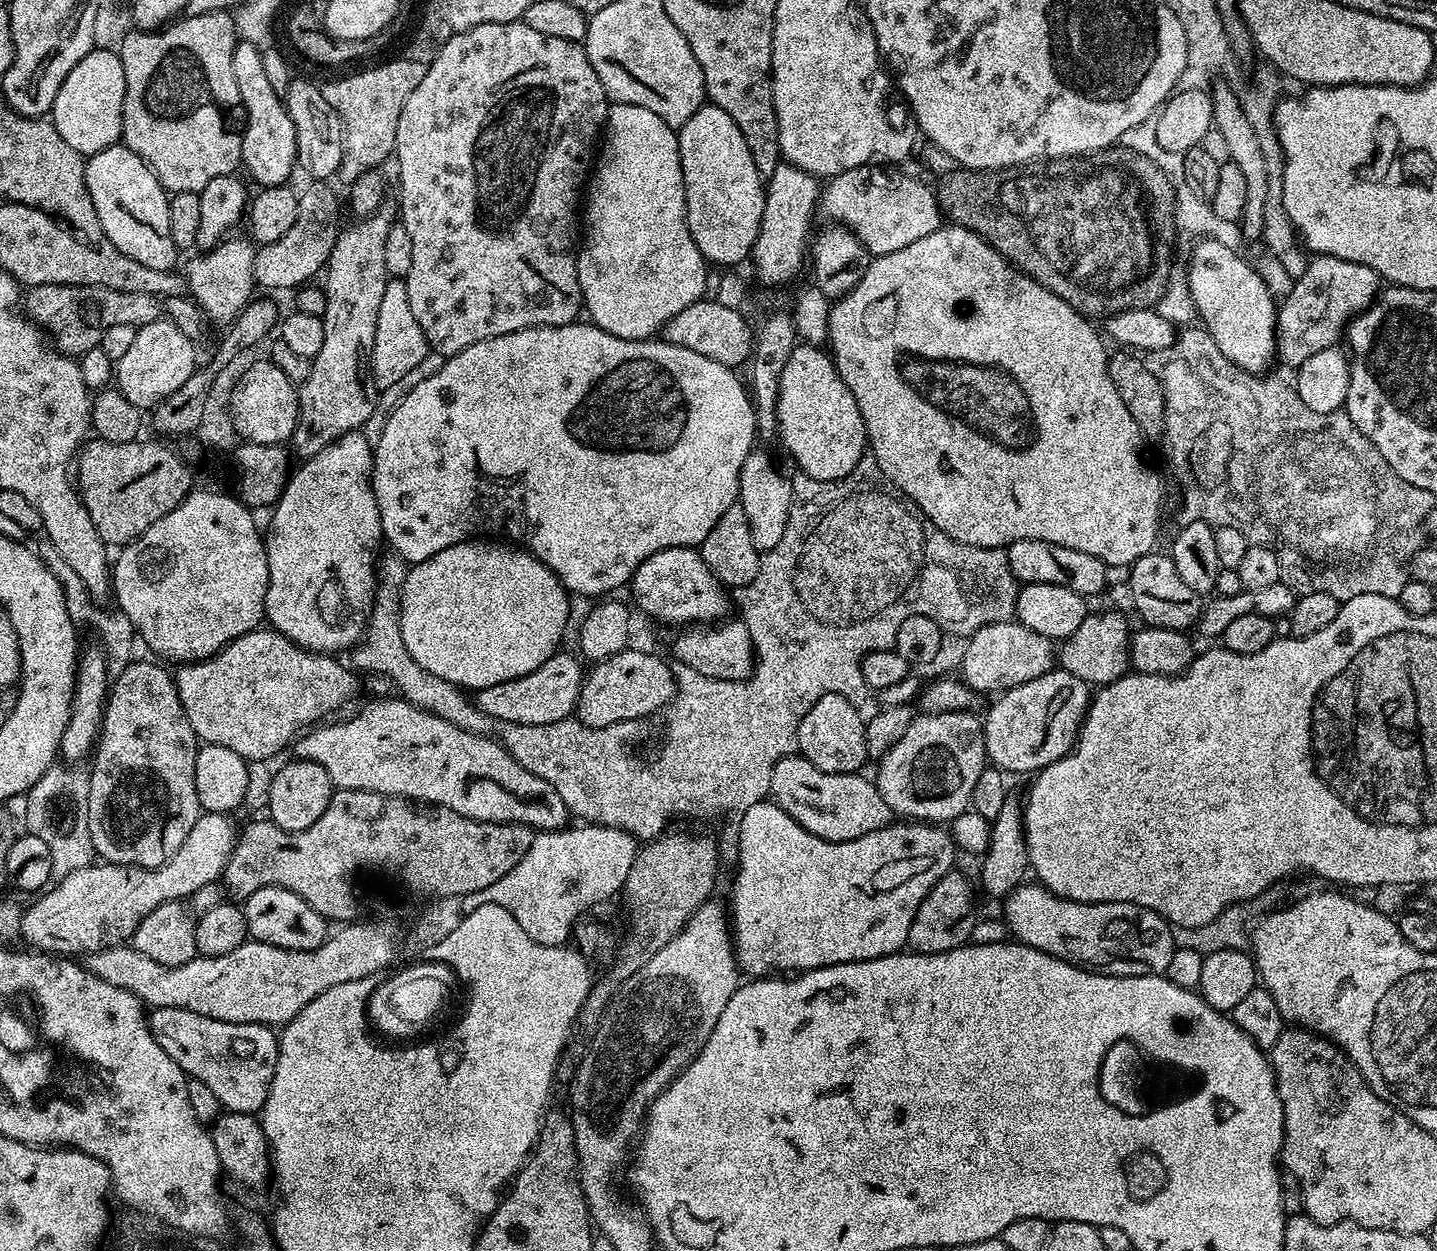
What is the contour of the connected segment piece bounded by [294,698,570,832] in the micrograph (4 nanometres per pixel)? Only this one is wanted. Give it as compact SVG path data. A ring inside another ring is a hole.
M395 699L372 700L362 705L360 712L345 720L324 722L307 729L294 741L295 755L301 760L318 762L322 770L330 774L337 789L349 788L377 792L383 796L399 796L413 802L449 808L471 820L491 824L525 824L540 832L556 832L569 827L570 813L566 802L558 798L558 790L554 790L550 782L538 778L538 774L530 774L530 770L518 766L518 762L499 740L488 734L467 732L446 722L446 718L438 718L414 706L408 700Z

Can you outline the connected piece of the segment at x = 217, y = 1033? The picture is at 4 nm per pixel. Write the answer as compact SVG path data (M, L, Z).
M180 1007L153 1009L149 1013L148 1024L162 1050L169 1054L186 1076L209 1086L225 1111L255 1115L264 1107L279 1052L279 1037L273 1027L258 1023L226 1023Z

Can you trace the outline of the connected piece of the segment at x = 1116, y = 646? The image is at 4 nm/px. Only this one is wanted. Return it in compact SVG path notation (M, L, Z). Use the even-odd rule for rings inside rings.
M1108 608L1104 614L1090 612L1074 634L1065 639L1057 649L1059 667L1081 678L1089 686L1101 688L1127 675L1130 668L1130 629L1128 621L1117 609Z

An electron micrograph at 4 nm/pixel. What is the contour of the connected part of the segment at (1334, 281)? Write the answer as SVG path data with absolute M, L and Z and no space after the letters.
M1313 255L1305 273L1293 279L1292 289L1283 297L1276 314L1276 356L1289 370L1295 370L1318 350L1326 350L1345 335L1346 329L1382 288L1382 278L1362 262L1346 262L1346 258Z

